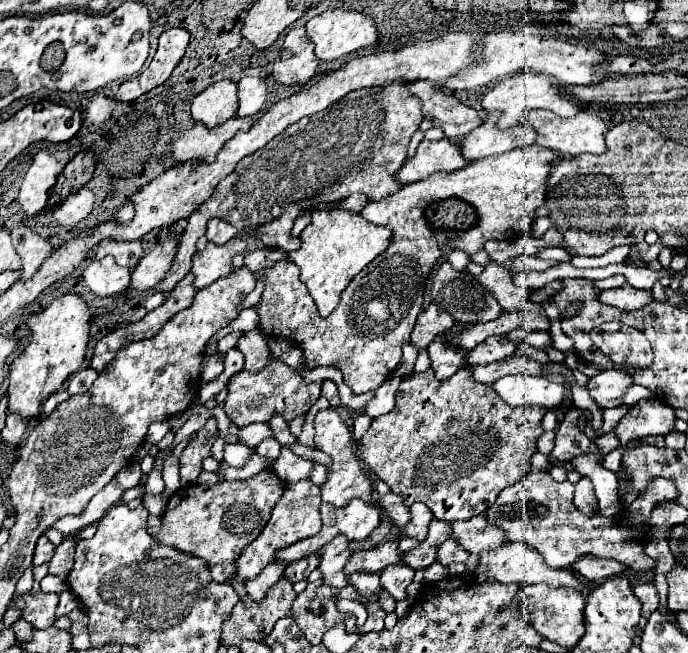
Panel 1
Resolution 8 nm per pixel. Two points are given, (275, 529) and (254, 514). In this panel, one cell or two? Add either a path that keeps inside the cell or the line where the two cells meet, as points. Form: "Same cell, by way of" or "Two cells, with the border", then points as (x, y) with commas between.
Two cells, with the border (234, 567), (234, 562), (238, 559), (239, 553), (248, 544), (257, 539), (264, 526), (268, 523), (271, 511), (284, 493), (285, 485)

